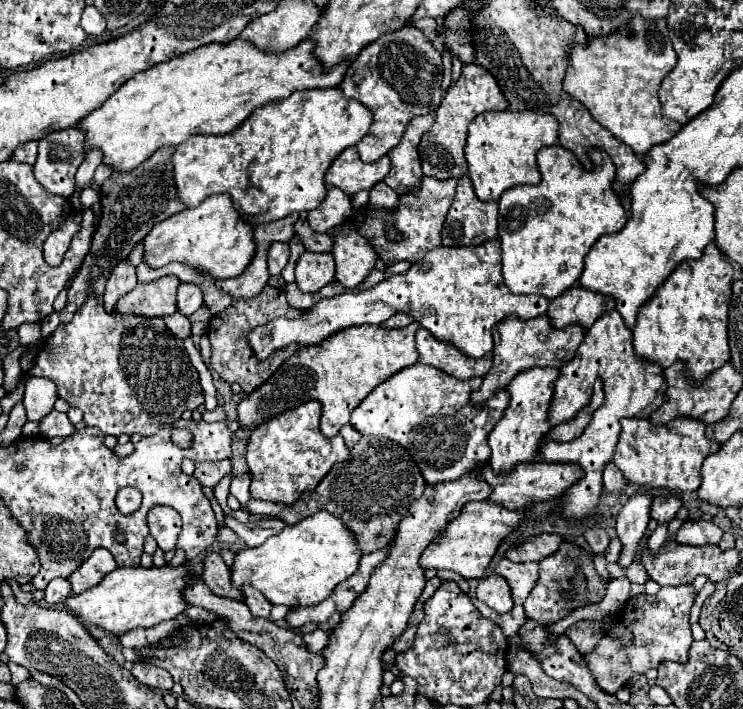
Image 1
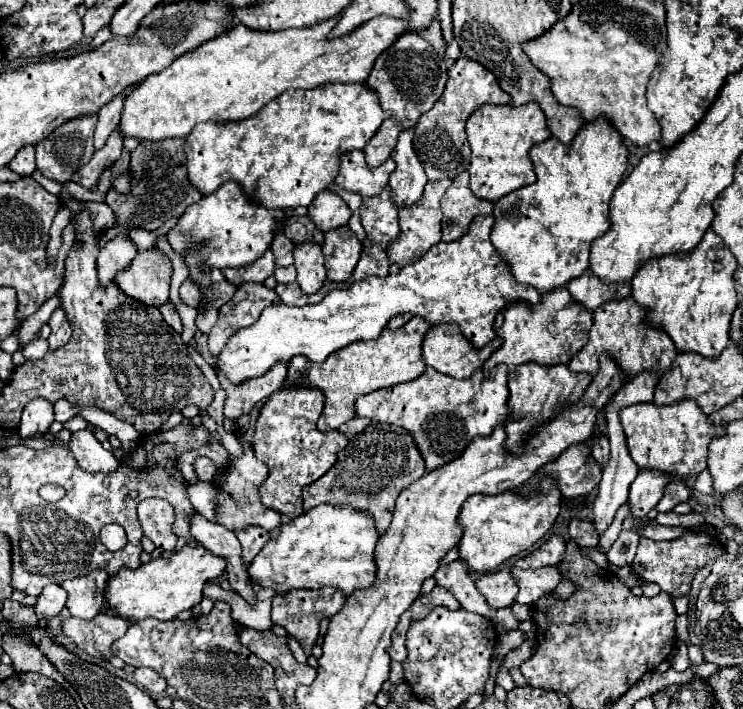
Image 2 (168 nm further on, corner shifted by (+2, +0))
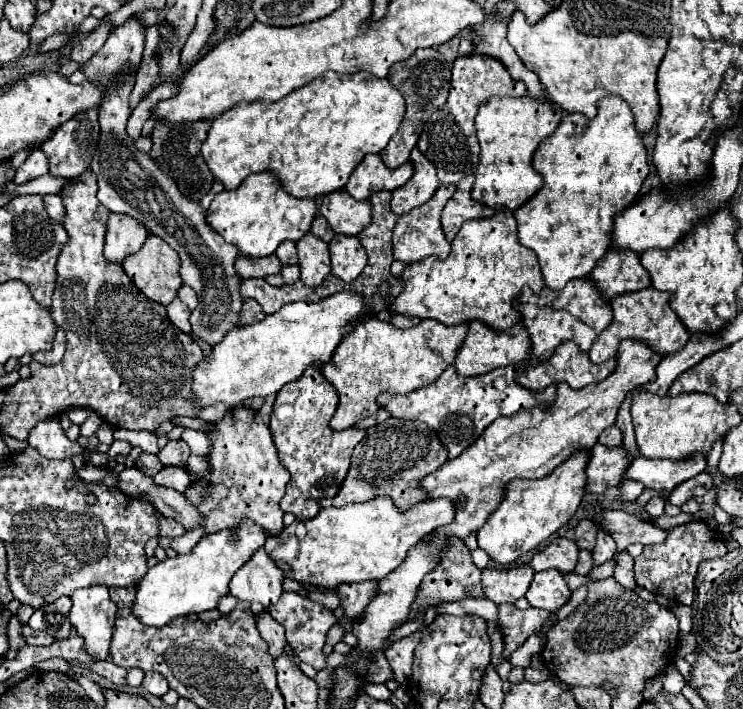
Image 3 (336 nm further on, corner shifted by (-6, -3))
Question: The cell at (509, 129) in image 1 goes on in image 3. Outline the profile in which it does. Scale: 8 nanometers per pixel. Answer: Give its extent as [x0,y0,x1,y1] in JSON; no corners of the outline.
[472,97,564,211]

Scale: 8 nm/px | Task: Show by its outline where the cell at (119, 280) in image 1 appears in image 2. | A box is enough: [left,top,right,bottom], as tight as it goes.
[98,236,136,286]

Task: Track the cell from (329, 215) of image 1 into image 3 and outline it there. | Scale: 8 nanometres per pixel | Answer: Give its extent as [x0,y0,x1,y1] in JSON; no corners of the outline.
[320,189,370,235]

